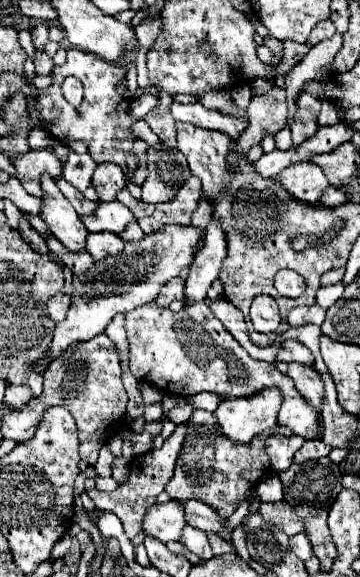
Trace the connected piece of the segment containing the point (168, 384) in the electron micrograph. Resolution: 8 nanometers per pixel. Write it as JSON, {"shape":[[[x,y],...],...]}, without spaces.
{"shape":[[[206,302],[190,304],[180,312],[146,304],[124,316],[124,328],[130,340],[130,370],[138,380],[154,384],[162,392],[174,396],[214,392],[224,398],[238,398],[252,396],[262,388],[278,386],[284,394],[278,424],[288,426],[294,434],[306,440],[322,440],[318,412],[300,396],[292,378],[280,374],[276,364],[254,360],[212,314]]]}

